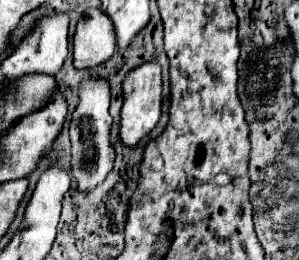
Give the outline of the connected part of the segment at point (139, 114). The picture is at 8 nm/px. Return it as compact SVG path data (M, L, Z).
M152 60L130 70L130 74L126 74L124 78L122 96L124 96L124 104L120 110L118 140L124 146L134 148L144 136L148 136L154 130L154 126L162 116L162 66L156 60Z

